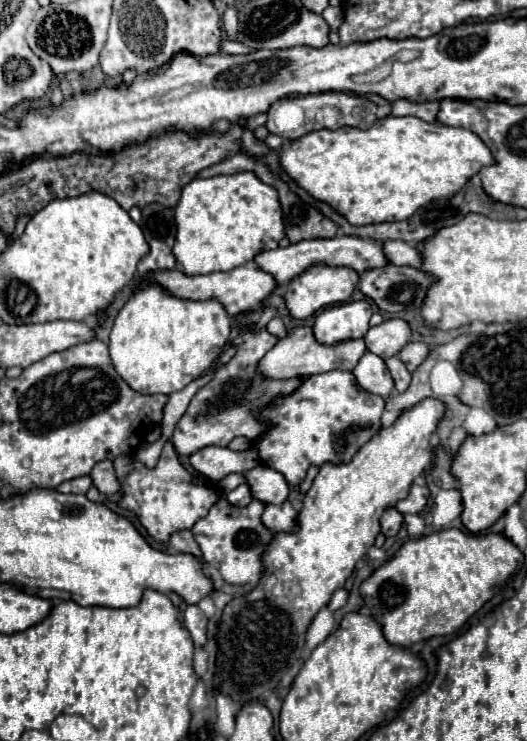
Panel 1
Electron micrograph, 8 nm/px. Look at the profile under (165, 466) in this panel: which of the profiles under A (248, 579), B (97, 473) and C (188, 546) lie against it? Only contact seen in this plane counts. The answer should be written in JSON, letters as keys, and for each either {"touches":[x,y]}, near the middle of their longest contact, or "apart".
{"A":{"touches":[207,513]},"B":{"touches":[117,476]},"C":{"touches":[176,531]}}

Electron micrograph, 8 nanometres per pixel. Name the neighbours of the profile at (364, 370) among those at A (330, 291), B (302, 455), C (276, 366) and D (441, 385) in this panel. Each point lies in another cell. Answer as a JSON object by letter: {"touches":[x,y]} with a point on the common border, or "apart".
{"A":"apart","B":{"touches":[366,389]},"C":{"touches":[359,359]},"D":"apart"}

